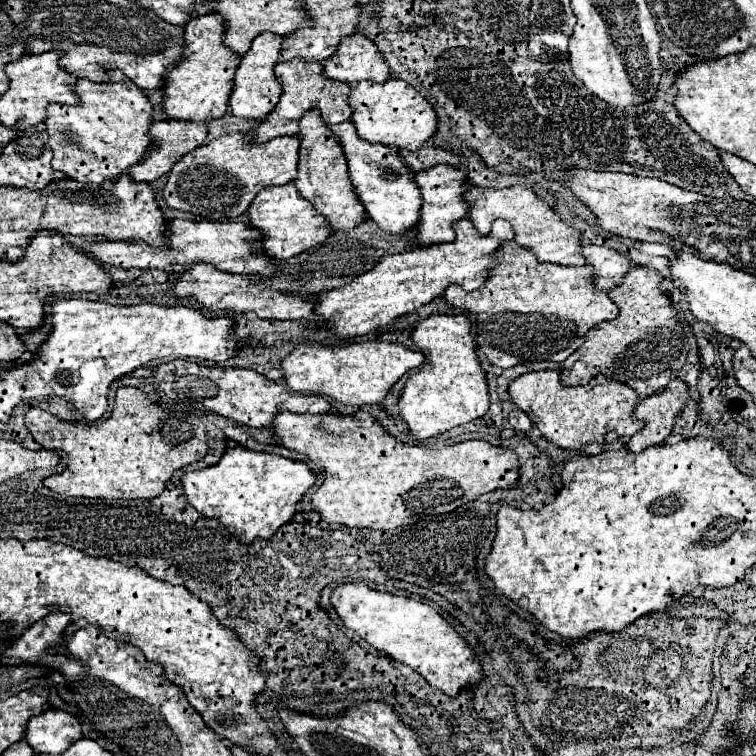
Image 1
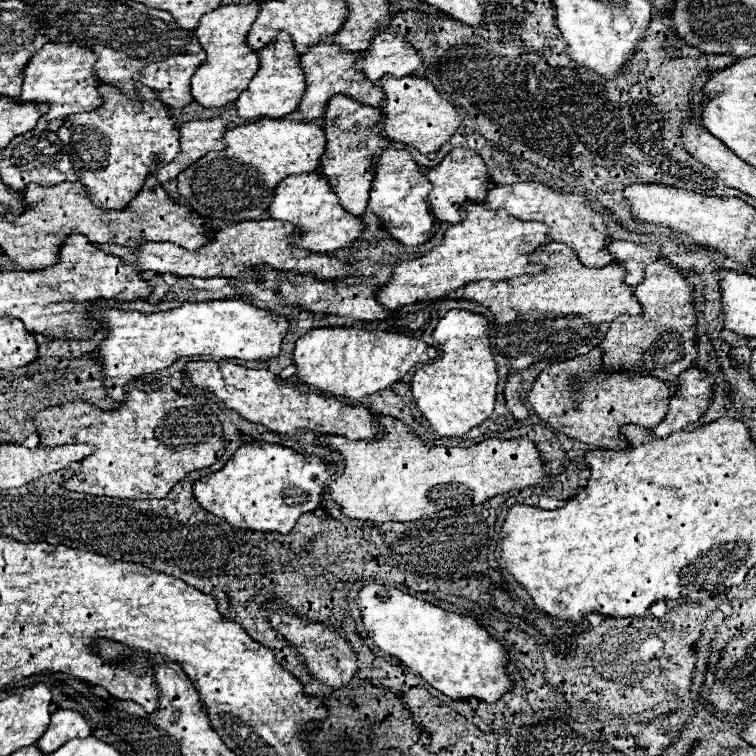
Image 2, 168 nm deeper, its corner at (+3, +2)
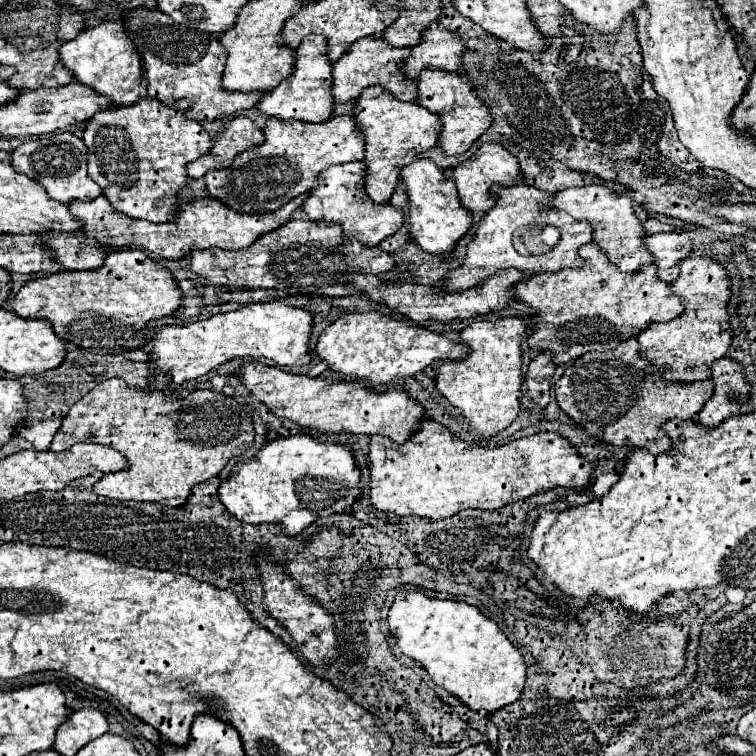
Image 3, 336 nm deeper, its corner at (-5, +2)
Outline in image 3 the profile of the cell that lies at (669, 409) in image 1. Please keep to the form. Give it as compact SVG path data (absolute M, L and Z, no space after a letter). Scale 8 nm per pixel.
M718 359L712 363L712 375L714 393L696 415L696 423L710 429L738 413L750 395L750 385L744 381L744 369L736 361Z

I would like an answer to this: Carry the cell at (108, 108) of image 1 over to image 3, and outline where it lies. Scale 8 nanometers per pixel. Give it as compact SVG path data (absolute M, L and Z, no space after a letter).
M146 97L128 107L102 109L84 125L88 177L96 181L114 209L132 219L164 223L174 219L178 191L188 185L186 163L212 147L210 135L182 111Z

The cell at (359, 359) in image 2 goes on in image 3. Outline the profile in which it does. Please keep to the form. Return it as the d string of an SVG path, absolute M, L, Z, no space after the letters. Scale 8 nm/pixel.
M378 311L342 315L320 333L316 343L316 355L328 363L330 371L356 377L370 389L390 383L396 377L414 377L432 361L460 359L464 357L464 351L466 347L462 343L452 343L438 333L408 325L402 319Z

